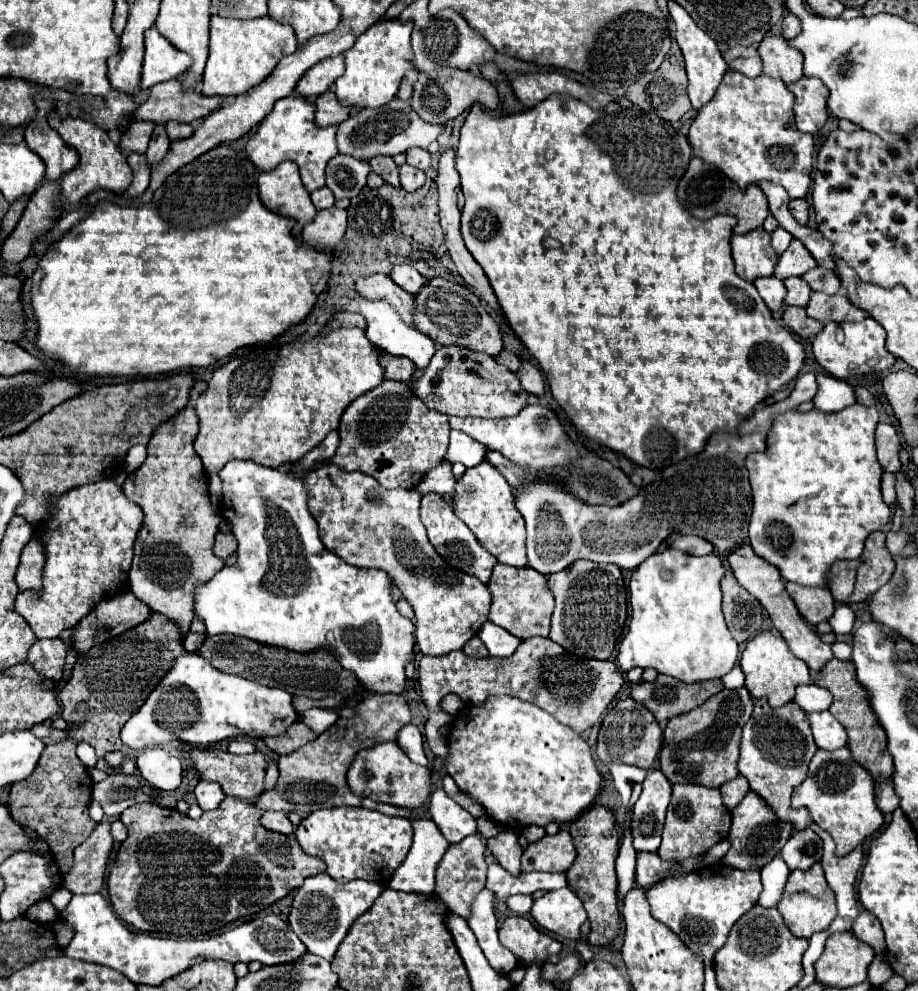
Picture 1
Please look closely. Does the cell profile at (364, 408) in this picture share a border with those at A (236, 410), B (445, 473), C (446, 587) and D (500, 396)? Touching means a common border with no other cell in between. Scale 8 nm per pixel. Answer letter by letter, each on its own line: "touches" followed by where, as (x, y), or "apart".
A: touches (357, 398)
B: touches (427, 473)
C: touches (371, 476)
D: touches (426, 404)

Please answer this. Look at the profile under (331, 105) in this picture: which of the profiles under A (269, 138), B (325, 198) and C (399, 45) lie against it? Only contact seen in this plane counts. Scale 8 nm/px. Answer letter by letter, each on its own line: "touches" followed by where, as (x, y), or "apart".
A: touches (315, 119)
B: apart
C: touches (341, 103)

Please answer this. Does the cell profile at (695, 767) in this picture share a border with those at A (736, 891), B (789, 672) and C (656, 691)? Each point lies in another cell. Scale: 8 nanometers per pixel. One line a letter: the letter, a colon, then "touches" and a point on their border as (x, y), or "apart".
A: apart
B: touches (749, 692)
C: touches (693, 708)

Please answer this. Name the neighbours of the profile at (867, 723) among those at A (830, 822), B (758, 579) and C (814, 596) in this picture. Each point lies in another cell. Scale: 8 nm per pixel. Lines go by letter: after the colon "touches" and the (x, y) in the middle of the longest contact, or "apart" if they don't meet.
A: touches (860, 763)
B: touches (823, 665)
C: apart

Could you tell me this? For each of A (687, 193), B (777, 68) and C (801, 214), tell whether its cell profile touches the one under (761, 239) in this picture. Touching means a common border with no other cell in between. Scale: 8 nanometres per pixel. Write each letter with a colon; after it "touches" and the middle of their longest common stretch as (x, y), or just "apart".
A: touches (747, 232)
B: apart
C: apart

